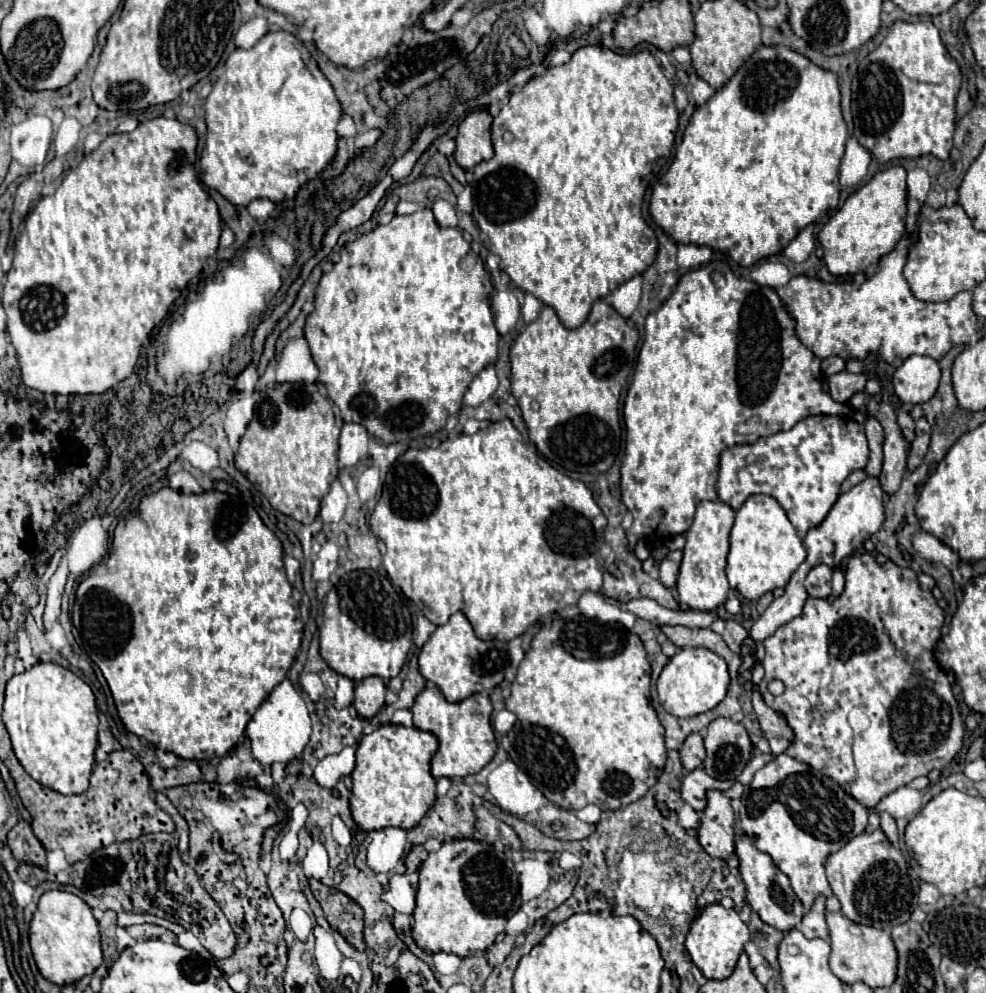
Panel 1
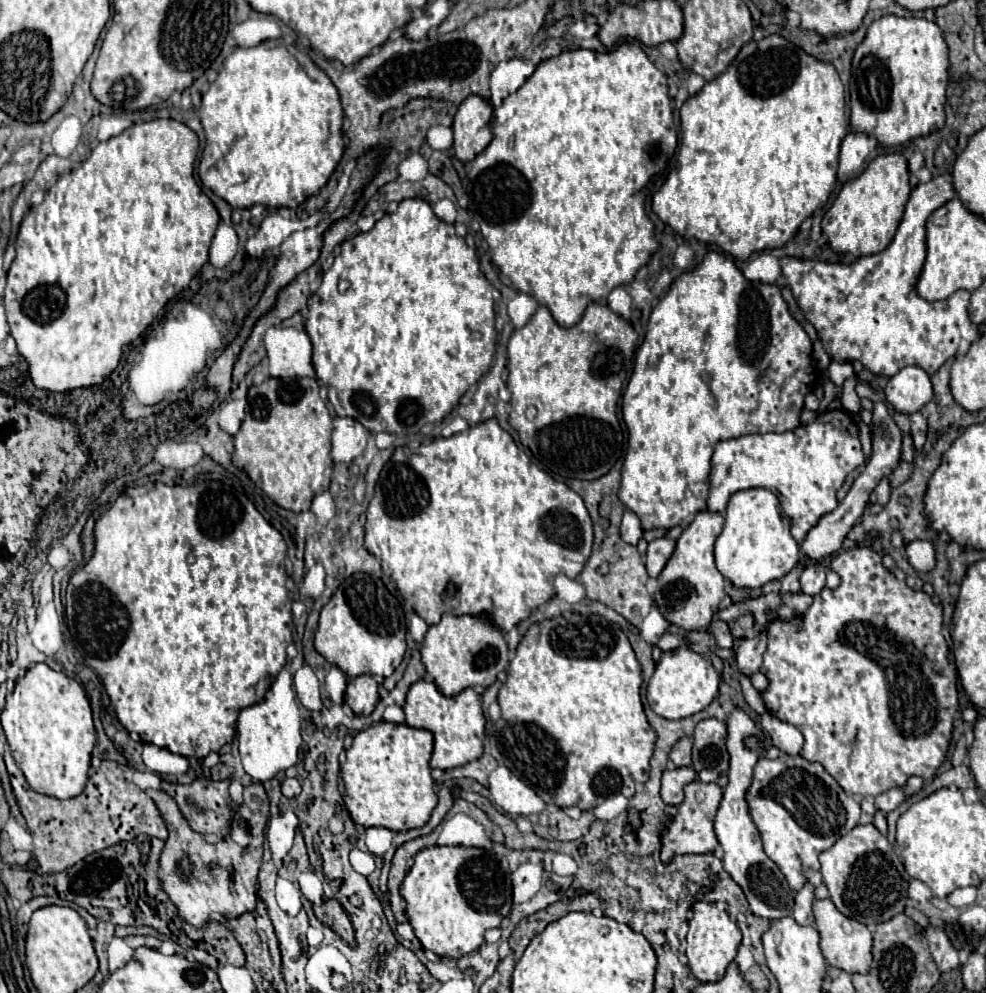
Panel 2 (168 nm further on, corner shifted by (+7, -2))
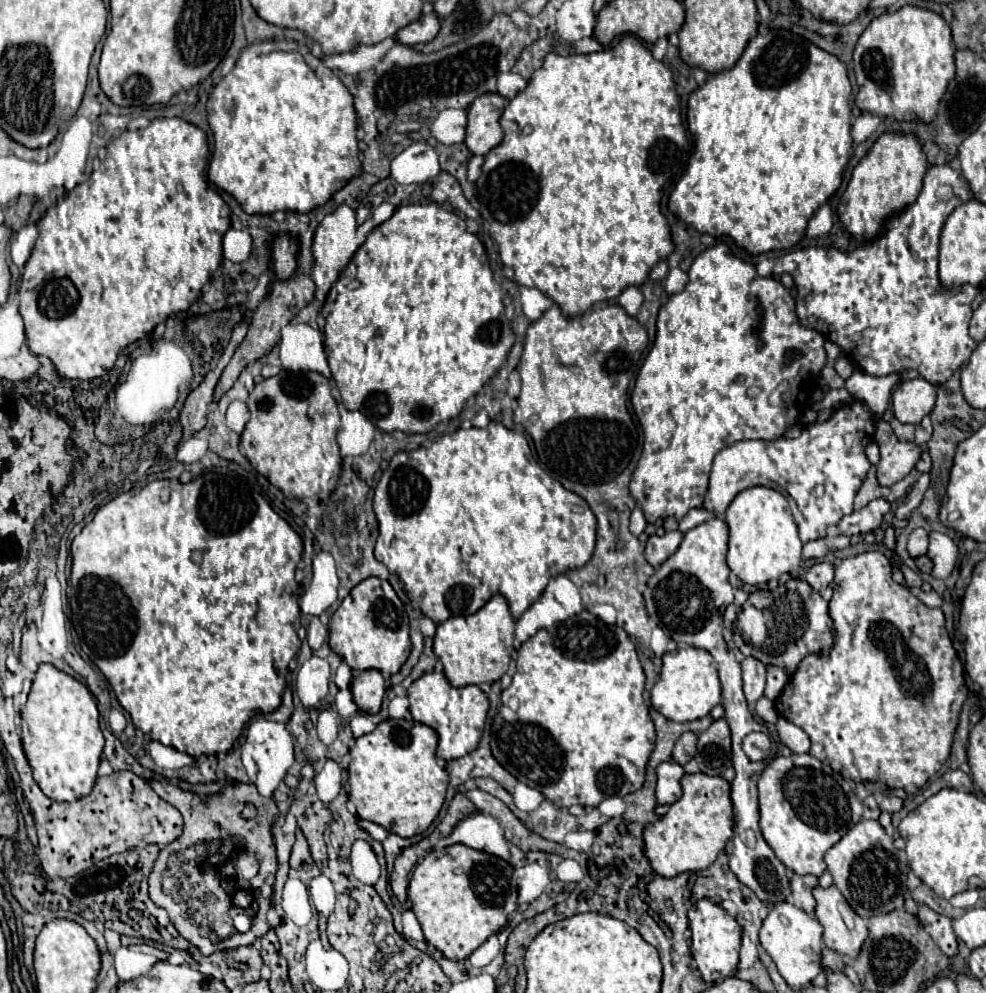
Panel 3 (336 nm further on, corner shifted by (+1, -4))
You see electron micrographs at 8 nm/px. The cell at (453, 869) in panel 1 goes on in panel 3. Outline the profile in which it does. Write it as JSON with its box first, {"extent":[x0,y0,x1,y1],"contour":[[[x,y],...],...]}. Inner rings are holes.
{"extent":[408,844,516,960],"contour":[[[464,844],[446,846],[442,850],[432,850],[422,858],[408,886],[408,900],[412,902],[412,912],[416,914],[424,938],[430,946],[440,950],[450,960],[466,960],[478,946],[482,946],[492,934],[506,926],[508,916],[516,910],[516,886],[512,878],[512,866],[496,856],[472,850]]]}

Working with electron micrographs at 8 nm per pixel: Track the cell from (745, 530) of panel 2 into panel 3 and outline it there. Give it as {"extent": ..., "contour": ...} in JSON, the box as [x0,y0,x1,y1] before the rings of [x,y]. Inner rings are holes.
{"extent":[726,486,802,584],"contour":[[[754,486],[742,490],[726,510],[730,528],[728,568],[744,584],[766,584],[778,580],[782,574],[794,574],[802,564],[802,542],[794,524],[788,500],[772,488]]]}

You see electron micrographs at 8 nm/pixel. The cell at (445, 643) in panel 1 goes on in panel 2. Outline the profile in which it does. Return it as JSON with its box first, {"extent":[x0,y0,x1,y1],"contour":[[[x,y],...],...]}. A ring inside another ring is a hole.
{"extent":[422,614,508,696],"contour":[[[444,614],[442,620],[428,628],[422,642],[422,662],[442,694],[454,696],[464,688],[490,686],[496,682],[496,674],[508,666],[508,646],[504,632],[486,614],[478,616],[454,616]]]}

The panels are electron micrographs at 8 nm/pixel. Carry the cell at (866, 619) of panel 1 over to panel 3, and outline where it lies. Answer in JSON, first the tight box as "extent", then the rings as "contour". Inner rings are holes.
{"extent":[774,552,968,794],"contour":[[[864,552],[864,554],[842,560],[842,564],[836,568],[834,596],[830,600],[828,614],[830,614],[832,624],[834,624],[834,628],[832,628],[834,642],[832,642],[828,654],[808,654],[806,658],[800,660],[798,668],[792,672],[788,684],[782,690],[782,694],[774,702],[778,714],[784,716],[786,720],[790,720],[792,724],[800,726],[810,736],[810,742],[812,742],[810,754],[814,758],[818,758],[820,762],[832,766],[832,770],[836,770],[844,780],[850,780],[850,782],[856,782],[856,784],[860,784],[860,782],[878,782],[886,790],[904,788],[908,794],[912,794],[912,790],[924,788],[924,784],[942,768],[942,764],[946,762],[946,758],[950,754],[952,736],[956,732],[958,716],[960,716],[962,704],[964,704],[966,694],[968,694],[966,684],[964,684],[964,668],[962,668],[962,664],[958,660],[958,654],[956,654],[956,650],[952,646],[952,640],[950,640],[948,632],[946,632],[942,608],[928,608],[908,588],[898,586],[892,580],[890,560],[882,552]]]}

